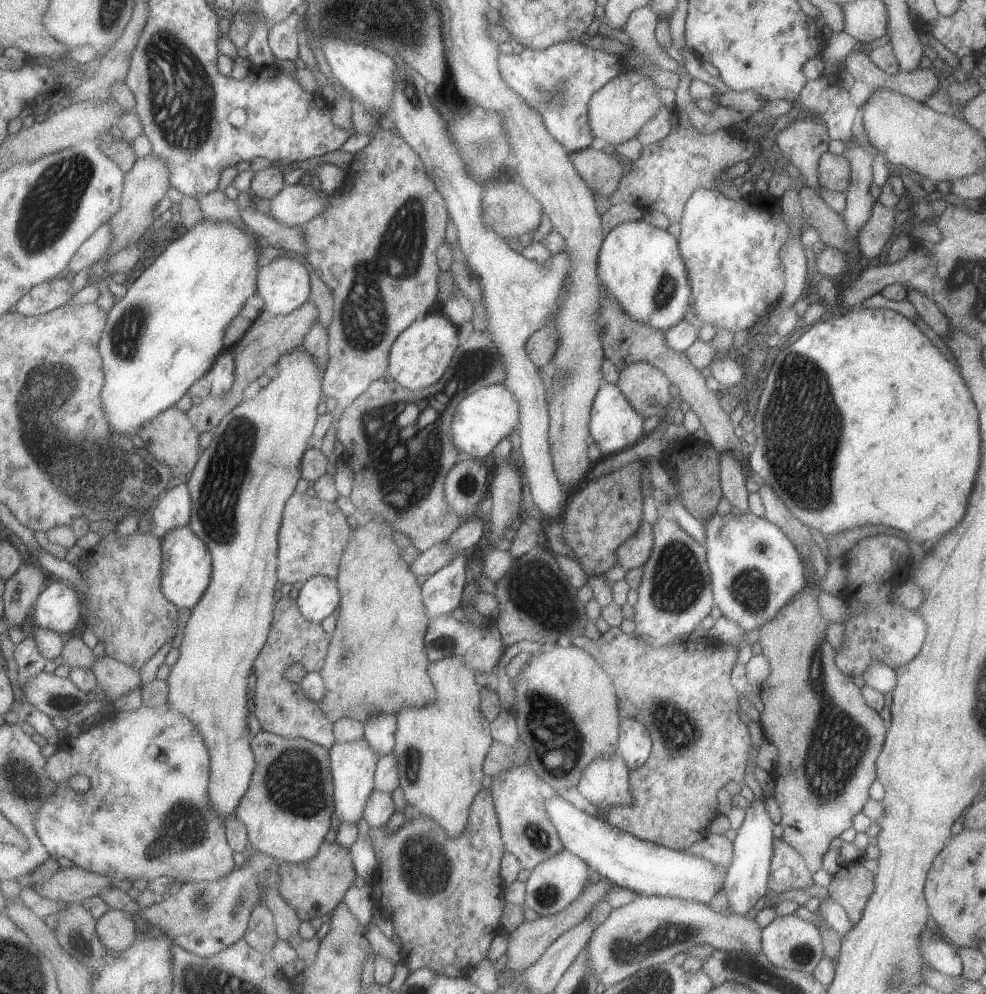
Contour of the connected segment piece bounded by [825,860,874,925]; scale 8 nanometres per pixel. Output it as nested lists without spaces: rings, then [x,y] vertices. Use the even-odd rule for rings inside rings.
[[[861,860],[841,864],[825,887],[827,898],[841,905],[854,925],[873,889],[873,872],[863,867]]]

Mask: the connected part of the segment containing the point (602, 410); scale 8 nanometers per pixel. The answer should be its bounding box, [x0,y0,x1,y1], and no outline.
[588,382,644,454]

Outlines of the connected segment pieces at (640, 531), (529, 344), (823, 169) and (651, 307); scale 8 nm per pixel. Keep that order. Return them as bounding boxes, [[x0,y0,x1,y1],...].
[[616,521,652,571],[525,324,557,369],[816,151,850,192],[596,219,689,332]]

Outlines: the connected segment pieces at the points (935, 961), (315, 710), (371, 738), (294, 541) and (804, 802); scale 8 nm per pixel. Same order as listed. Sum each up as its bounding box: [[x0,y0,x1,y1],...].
[[919,931,962,977],[254,595,337,750],[365,713,398,757],[280,493,352,584],[758,583,886,874]]

